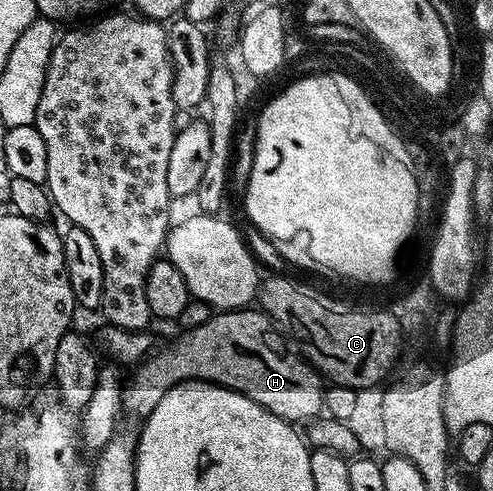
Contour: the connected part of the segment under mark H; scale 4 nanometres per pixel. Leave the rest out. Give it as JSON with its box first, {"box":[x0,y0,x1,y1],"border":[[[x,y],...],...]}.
{"box":[121,309,326,424],"border":[[[260,309],[214,313],[201,326],[186,330],[180,336],[182,338],[175,339],[170,346],[150,353],[130,373],[134,373],[130,378],[128,375],[121,391],[124,417],[148,418],[155,404],[180,382],[213,382],[226,386],[290,424],[308,423],[324,411],[326,387],[321,375],[291,348],[277,323]]]}

